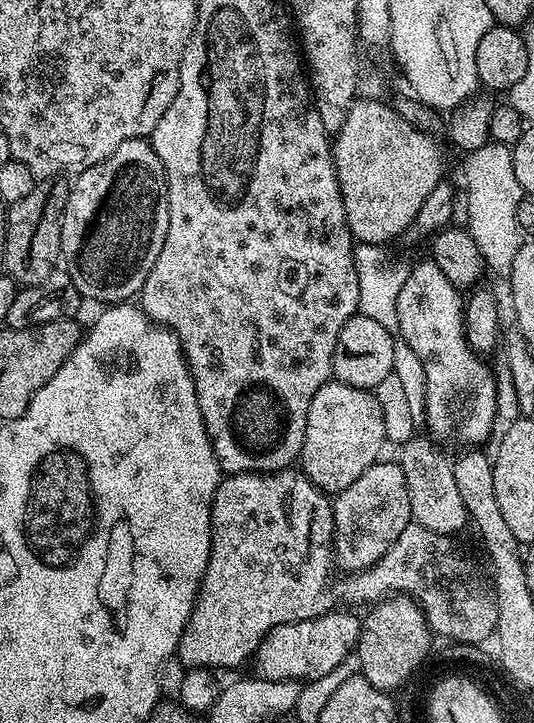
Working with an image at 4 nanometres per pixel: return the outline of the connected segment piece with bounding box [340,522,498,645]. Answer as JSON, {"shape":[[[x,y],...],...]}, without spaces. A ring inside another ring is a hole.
{"shape":[[[410,523],[376,565],[344,574],[340,596],[348,606],[373,606],[388,597],[406,595],[420,605],[437,637],[445,636],[445,641],[458,644],[479,645],[491,637],[498,622],[493,585],[487,579],[484,581],[479,566],[454,541],[452,536],[439,536],[434,530],[426,530],[426,526]]]}

